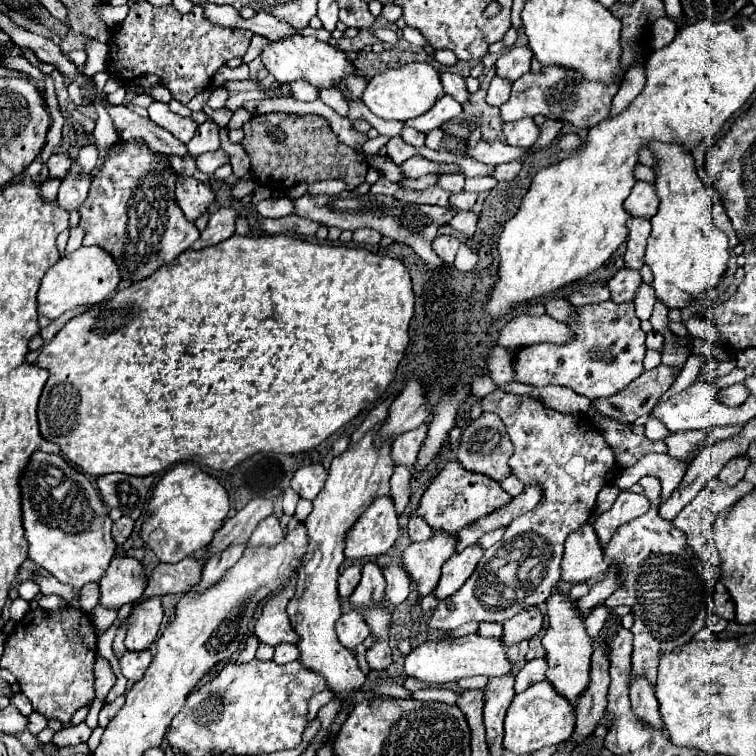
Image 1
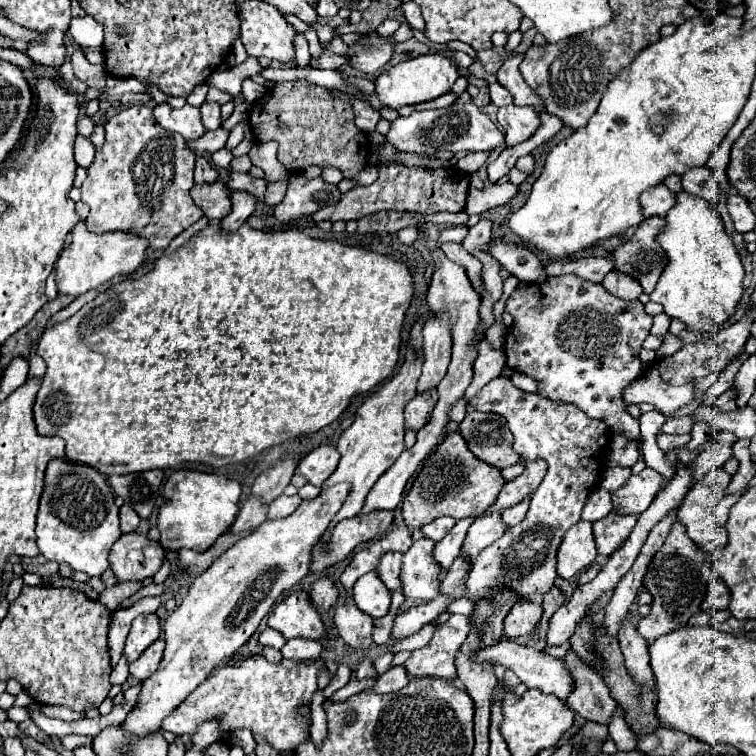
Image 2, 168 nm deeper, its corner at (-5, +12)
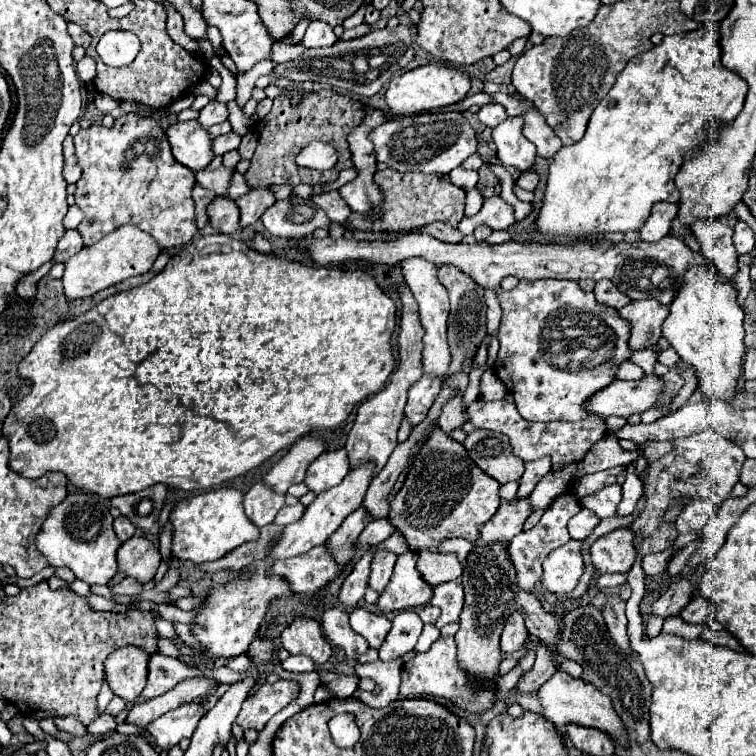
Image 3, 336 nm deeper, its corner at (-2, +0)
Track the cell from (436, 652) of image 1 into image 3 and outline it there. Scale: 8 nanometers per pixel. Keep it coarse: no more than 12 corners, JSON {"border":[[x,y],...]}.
{"border":[[555,672],[539,688],[543,716],[629,746],[611,698]]}

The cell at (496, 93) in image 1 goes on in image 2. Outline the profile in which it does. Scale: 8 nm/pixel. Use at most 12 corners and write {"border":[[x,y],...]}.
{"border":[[492,82],[490,100],[496,106],[512,104],[510,92],[502,84]]}

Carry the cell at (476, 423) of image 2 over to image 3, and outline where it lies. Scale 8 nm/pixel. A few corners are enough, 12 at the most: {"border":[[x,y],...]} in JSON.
{"border":[[475,430],[463,446],[499,484],[523,476],[507,436]]}

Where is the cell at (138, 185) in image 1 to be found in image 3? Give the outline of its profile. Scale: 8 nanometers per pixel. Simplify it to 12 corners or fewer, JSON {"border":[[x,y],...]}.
{"border":[[155,118],[73,140],[87,246],[123,224],[197,236],[195,174]]}

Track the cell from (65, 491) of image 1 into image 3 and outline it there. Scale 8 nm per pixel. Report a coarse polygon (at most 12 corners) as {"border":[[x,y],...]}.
{"border":[[69,494],[35,542],[87,584],[117,574],[107,502]]}

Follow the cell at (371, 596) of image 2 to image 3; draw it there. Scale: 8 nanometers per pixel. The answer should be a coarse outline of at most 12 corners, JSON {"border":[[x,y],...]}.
{"border":[[363,608],[351,612],[351,628],[379,648],[391,622]]}

